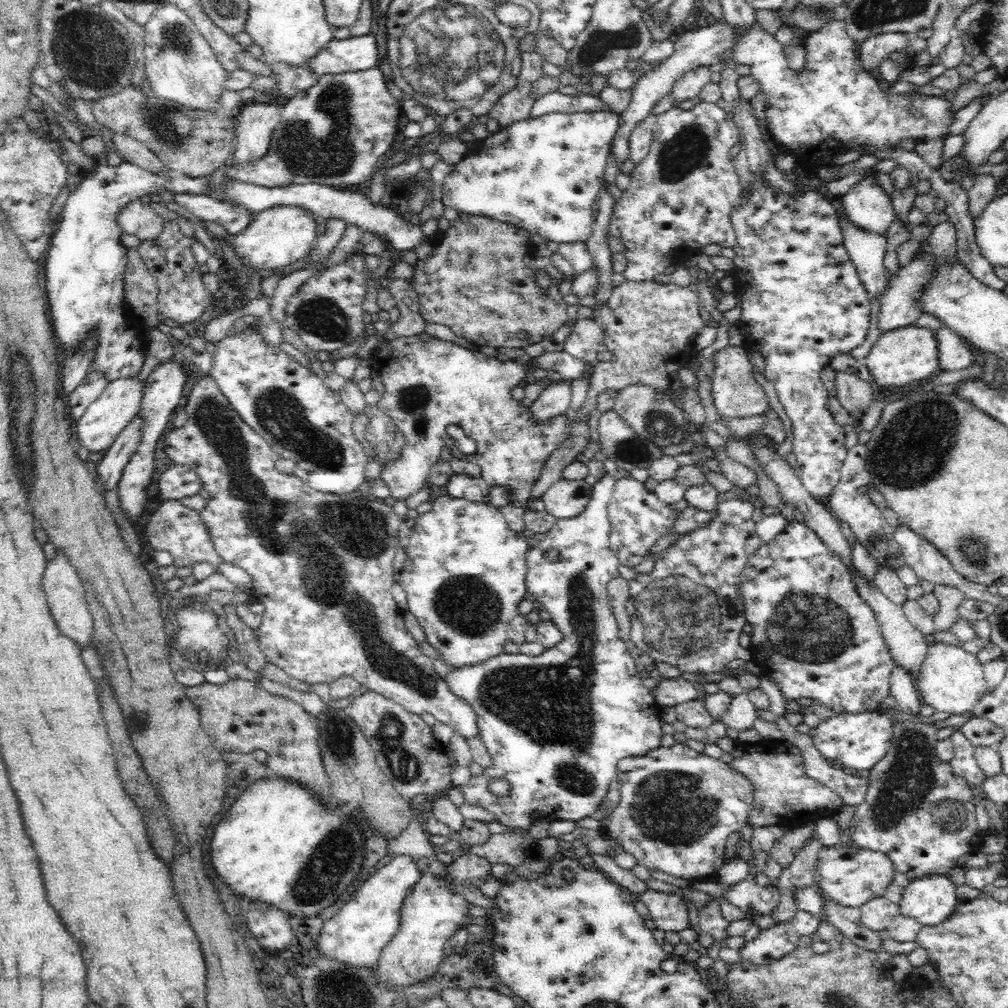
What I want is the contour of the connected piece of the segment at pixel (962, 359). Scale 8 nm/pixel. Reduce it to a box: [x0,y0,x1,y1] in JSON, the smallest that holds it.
[935,327,974,371]

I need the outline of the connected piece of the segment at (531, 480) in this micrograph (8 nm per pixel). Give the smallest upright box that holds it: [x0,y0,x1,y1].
[365,323,588,508]

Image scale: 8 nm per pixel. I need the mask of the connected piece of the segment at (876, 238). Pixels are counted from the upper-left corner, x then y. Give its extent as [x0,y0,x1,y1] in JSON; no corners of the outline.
[829,196,888,304]

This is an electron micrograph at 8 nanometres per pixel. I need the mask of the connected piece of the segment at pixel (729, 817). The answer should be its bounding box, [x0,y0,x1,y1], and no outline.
[603,742,753,882]

